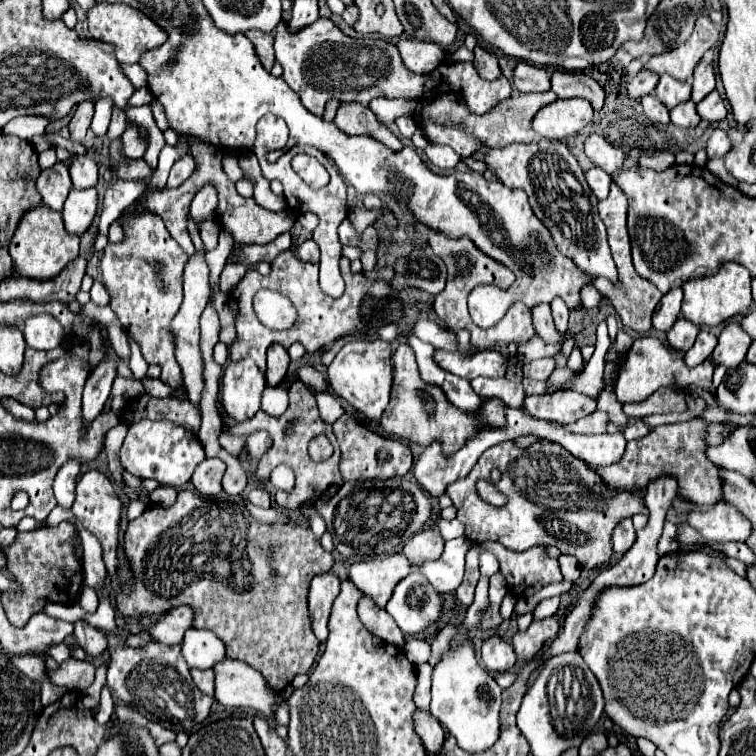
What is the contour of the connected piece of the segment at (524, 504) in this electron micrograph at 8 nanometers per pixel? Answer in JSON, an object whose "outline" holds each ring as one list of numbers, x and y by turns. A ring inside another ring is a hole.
{"outline":[[504,441,482,453,468,477,452,483,446,493,458,509,458,519,466,527,470,541,492,539,512,551,524,551,532,545,554,545,560,553,574,555,584,569,606,565,612,557,612,531,624,519,636,513,648,515,648,507,640,493,612,489,582,459,576,459,560,443,540,441,528,449,518,449,512,441],[498,467,502,479,496,485,504,493,506,505,494,507,486,503,476,489,480,479,488,481,490,471]]}

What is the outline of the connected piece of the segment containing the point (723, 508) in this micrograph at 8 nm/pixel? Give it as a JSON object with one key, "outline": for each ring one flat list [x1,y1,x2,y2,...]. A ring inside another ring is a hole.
{"outline":[[720,501,710,509,694,509,688,515,688,525,710,543,746,541,752,533,750,521,726,501]]}

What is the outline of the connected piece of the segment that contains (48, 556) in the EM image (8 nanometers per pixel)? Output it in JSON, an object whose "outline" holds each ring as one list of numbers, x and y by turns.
{"outline":[[60,523,56,527,42,525,34,531,18,533,14,545,10,545,10,549,2,549,8,555,10,573,22,585,22,593,14,591,2,593,2,605,12,625,22,627,30,619,30,615,42,611,44,603,48,601,62,605,72,605,78,601,82,585,82,569,70,545,70,537,72,537,70,523]]}

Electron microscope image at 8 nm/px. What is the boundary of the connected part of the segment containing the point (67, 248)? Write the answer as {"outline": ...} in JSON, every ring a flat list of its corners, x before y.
{"outline":[[38,205,20,221,12,241,10,241,10,257,14,261,14,269,20,277,50,281,60,275,60,271,78,257,80,237,68,235,62,225,62,215,58,211,46,209,46,205]]}

